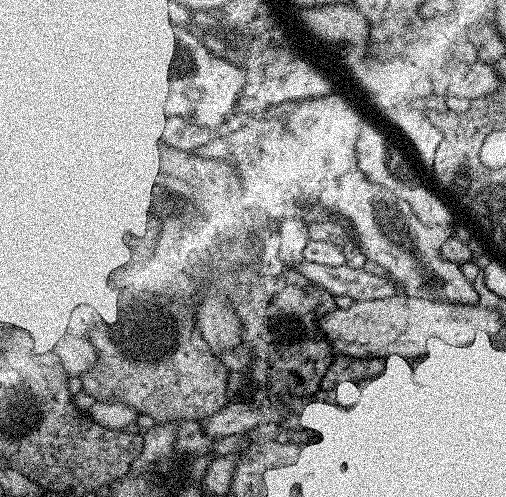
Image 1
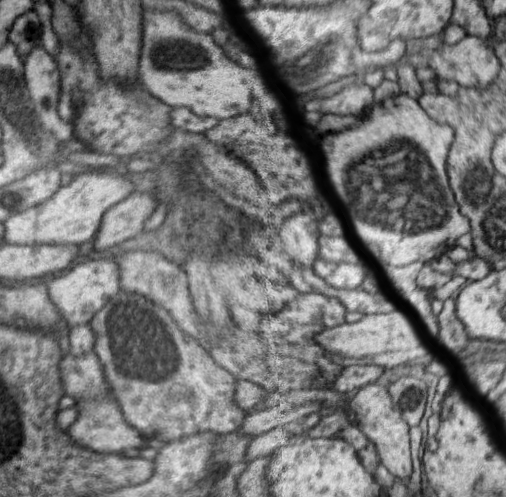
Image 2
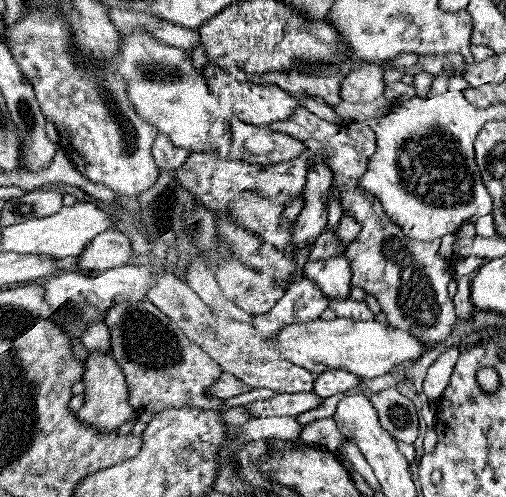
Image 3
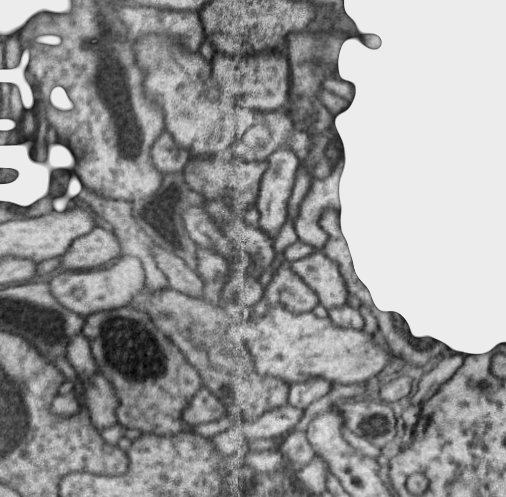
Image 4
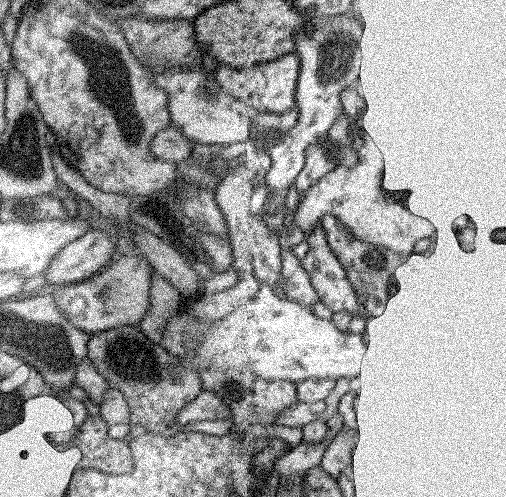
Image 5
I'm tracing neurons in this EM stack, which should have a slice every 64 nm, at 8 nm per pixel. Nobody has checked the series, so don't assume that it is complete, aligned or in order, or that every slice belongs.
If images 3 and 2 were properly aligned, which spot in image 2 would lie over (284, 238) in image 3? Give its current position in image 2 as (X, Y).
(282, 226)

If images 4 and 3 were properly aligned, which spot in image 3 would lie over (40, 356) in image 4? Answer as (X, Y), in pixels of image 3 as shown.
(62, 349)

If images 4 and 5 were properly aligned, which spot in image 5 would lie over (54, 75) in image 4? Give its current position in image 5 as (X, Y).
(51, 77)

